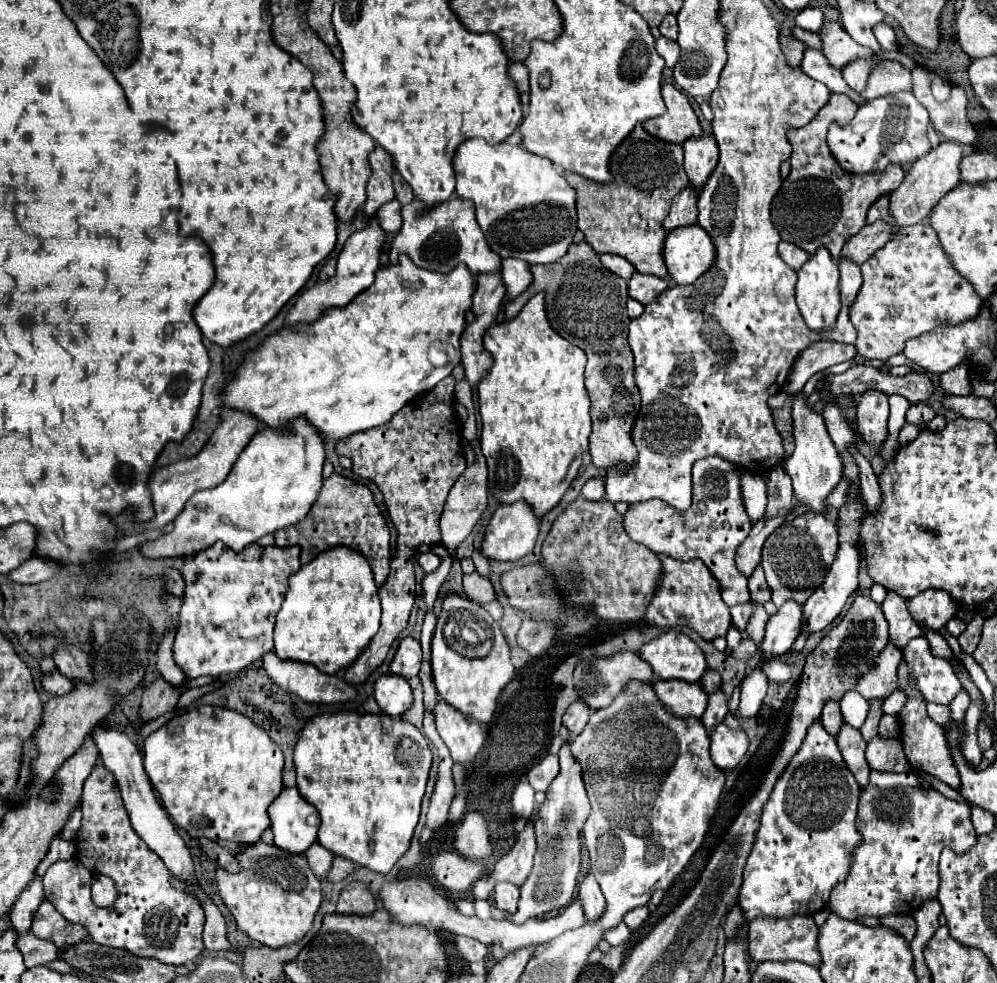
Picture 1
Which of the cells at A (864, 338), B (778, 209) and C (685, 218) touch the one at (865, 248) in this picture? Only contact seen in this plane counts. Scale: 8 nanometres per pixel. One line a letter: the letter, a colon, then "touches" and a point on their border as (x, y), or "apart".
A: touches (880, 248)
B: touches (850, 237)
C: apart

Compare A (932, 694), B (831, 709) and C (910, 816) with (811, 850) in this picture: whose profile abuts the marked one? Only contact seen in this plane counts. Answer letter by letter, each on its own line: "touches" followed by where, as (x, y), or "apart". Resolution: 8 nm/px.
A: apart
B: touches (826, 730)
C: touches (853, 849)

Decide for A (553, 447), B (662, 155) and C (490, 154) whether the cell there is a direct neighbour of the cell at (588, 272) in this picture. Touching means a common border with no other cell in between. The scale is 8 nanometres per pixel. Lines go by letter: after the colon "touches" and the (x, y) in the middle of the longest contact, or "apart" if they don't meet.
A: touches (574, 345)
B: touches (591, 247)
C: touches (553, 261)

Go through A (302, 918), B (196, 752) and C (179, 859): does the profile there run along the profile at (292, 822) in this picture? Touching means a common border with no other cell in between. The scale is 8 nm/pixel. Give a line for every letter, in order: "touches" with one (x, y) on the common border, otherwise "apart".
A: touches (288, 851)
B: touches (270, 804)
C: apart

